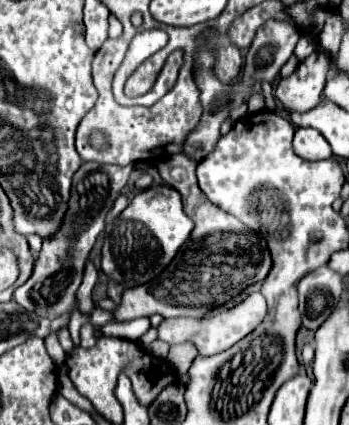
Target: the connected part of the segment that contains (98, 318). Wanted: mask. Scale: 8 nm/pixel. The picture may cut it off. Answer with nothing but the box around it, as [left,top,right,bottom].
[87,307,113,325]

